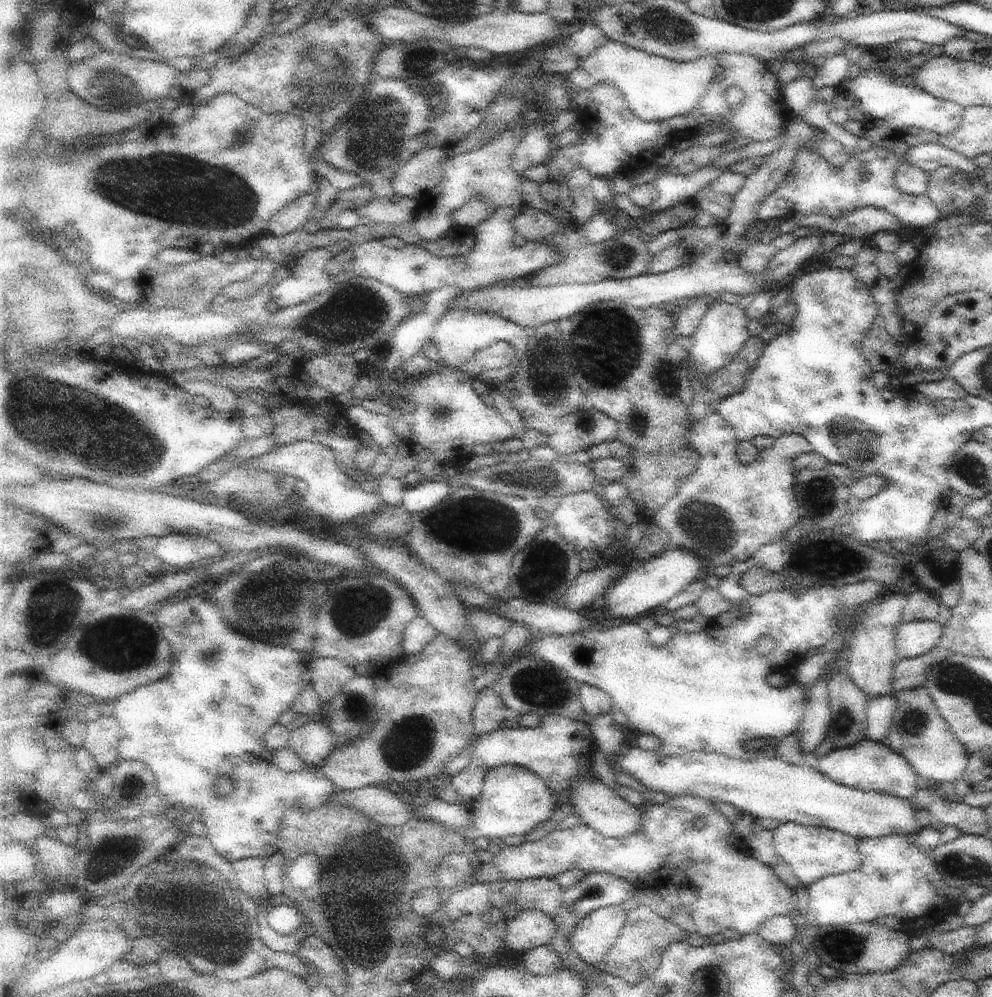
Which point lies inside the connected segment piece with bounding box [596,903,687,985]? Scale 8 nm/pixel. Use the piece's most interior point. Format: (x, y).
(646, 935)

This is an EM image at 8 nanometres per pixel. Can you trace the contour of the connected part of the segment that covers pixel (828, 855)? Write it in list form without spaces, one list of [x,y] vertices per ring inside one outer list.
[[[788,821],[774,831],[775,851],[806,887],[825,876],[847,873],[860,868],[861,854],[858,841],[855,836],[842,831]]]

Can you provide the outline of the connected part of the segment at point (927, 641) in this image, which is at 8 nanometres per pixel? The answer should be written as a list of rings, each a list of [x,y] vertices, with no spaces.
[[[936,620],[902,622],[895,647],[902,659],[919,657],[933,651],[941,641],[944,629]]]

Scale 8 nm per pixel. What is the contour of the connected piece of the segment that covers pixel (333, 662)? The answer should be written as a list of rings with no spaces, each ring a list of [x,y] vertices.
[[[314,657],[309,666],[311,685],[322,703],[330,702],[356,676],[354,667],[340,659]]]

